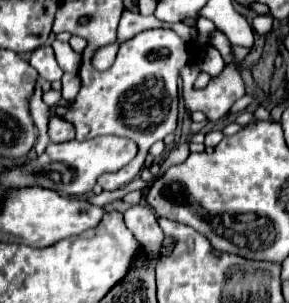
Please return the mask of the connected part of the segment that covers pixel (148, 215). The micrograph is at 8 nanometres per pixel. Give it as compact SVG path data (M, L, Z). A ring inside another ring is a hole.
M139 203L129 207L125 211L125 225L131 229L135 239L143 245L143 249L149 249L145 253L157 253L157 249L161 247L161 239L165 235L157 223L157 215L149 205Z

